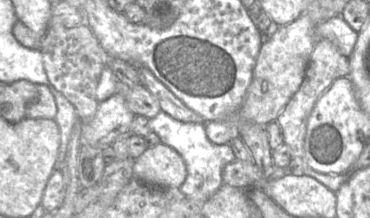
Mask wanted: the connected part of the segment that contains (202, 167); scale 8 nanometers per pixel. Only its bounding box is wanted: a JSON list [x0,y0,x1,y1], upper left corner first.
[148,111,236,202]

